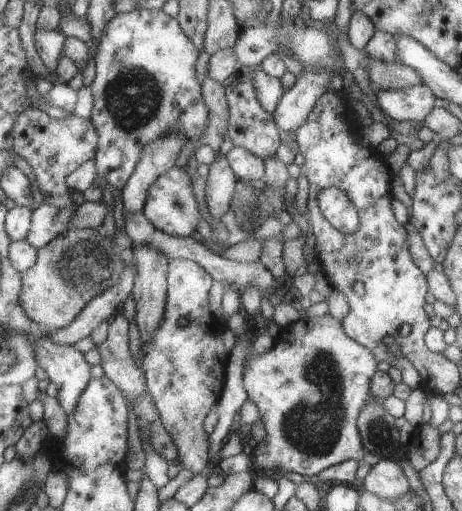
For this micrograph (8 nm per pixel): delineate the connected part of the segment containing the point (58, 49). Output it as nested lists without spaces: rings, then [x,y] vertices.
[[[61,27],[57,30],[45,30],[45,28],[38,28],[37,30],[39,54],[47,62],[47,66],[51,68],[51,74],[59,83],[63,82],[63,78],[59,74],[59,59],[64,55],[67,41],[68,36]]]

